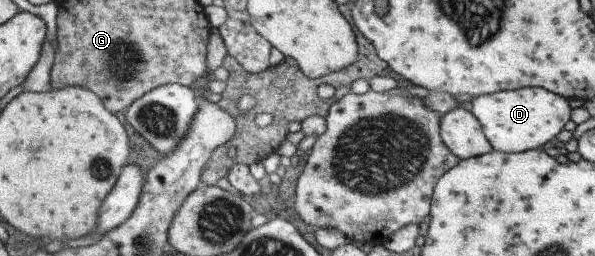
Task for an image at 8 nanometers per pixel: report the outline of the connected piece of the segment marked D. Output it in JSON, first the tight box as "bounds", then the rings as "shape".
{"bounds":[471,87,572,153],"shape":[[[526,87],[475,97],[471,101],[471,111],[479,118],[484,134],[496,151],[520,153],[541,149],[564,130],[572,116],[572,106],[568,101],[551,90]]]}

